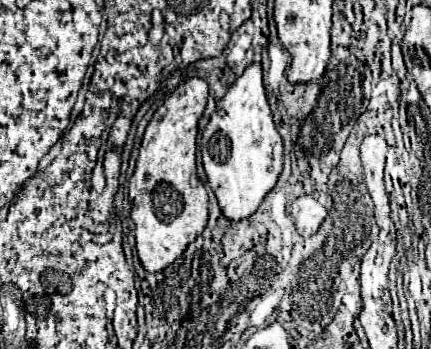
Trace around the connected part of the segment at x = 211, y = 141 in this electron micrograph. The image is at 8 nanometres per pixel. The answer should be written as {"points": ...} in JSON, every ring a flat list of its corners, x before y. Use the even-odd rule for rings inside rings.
{"points":[[251,63,217,103,217,111,201,135,201,155,209,185,223,215,231,221,249,217,277,183,283,167,283,141,273,123,261,63]]}

